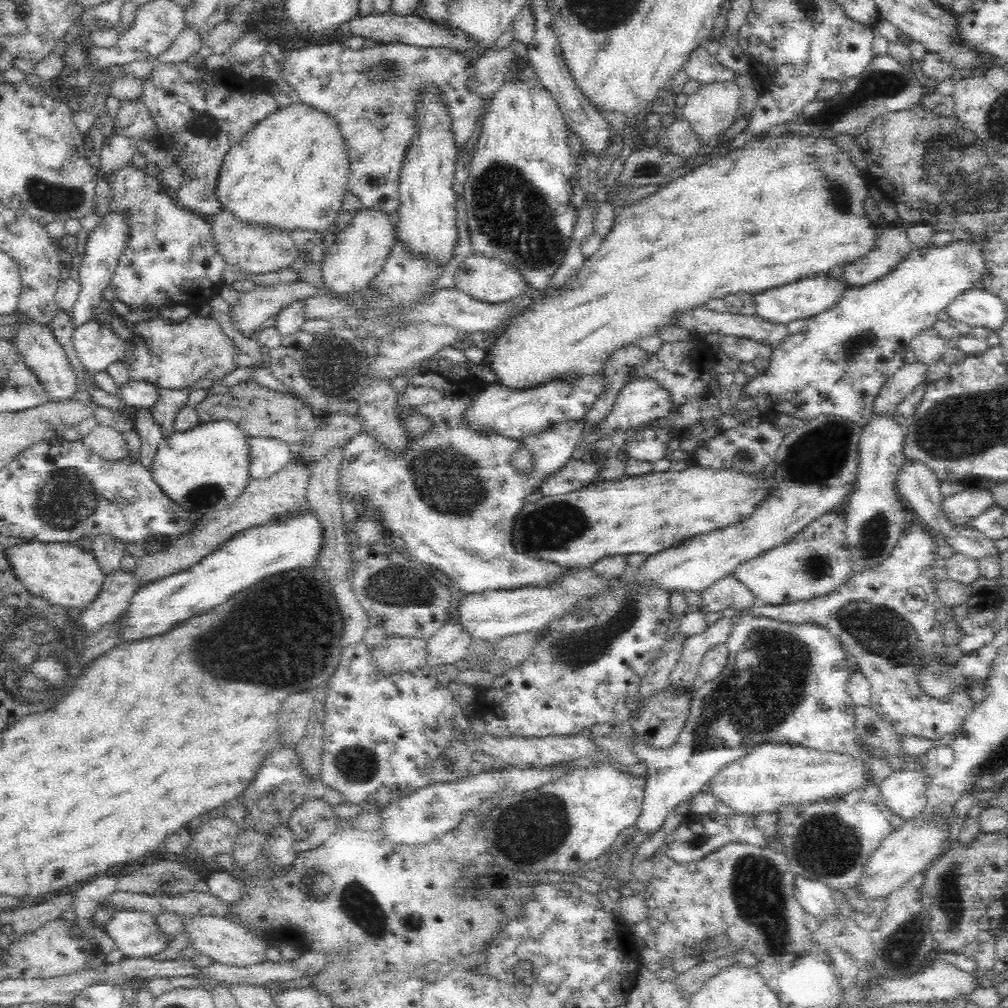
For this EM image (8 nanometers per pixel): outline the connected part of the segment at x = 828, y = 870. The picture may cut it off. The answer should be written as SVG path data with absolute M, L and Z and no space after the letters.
M874 780L848 791L840 798L786 804L772 811L778 813L778 824L773 831L779 842L778 848L787 857L796 876L827 884L832 892L844 896L844 900L839 902L842 907L849 912L865 914L869 922L875 923L884 916L888 899L866 897L860 889L860 878L864 876L870 856L880 848L897 822Z

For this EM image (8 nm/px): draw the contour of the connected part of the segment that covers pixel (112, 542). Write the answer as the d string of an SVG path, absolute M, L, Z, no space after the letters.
M101 535L93 538L86 545L104 576L112 575L120 570L120 562L127 554L126 547L120 541L108 535Z

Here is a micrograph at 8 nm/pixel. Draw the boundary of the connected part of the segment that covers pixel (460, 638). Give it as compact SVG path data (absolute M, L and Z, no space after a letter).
M458 619L445 624L428 639L428 665L436 669L444 665L463 665L471 639L470 633Z

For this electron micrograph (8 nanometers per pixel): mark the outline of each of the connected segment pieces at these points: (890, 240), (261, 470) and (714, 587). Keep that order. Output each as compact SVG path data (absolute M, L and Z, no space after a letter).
M916 229L882 230L880 232L882 236L878 239L878 246L874 250L836 271L841 282L850 287L861 287L892 272L900 262L899 258L906 258L908 252L916 246L912 243L917 241L917 236L906 238L906 231Z
M247 437L249 478L265 479L282 470L290 460L290 446L281 440Z
M730 575L702 590L692 601L697 607L710 612L720 612L729 608L750 608L757 603L748 588Z

